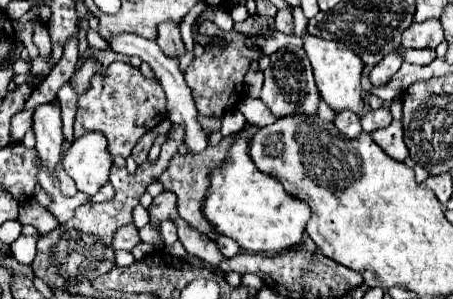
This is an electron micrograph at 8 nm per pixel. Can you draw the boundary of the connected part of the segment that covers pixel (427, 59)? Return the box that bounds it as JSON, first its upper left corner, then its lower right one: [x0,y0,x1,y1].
[400,49,436,65]

